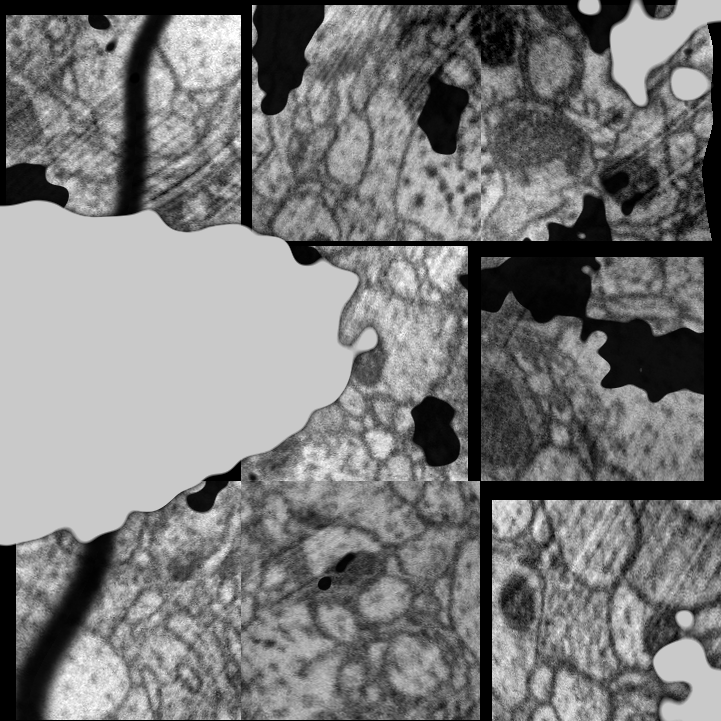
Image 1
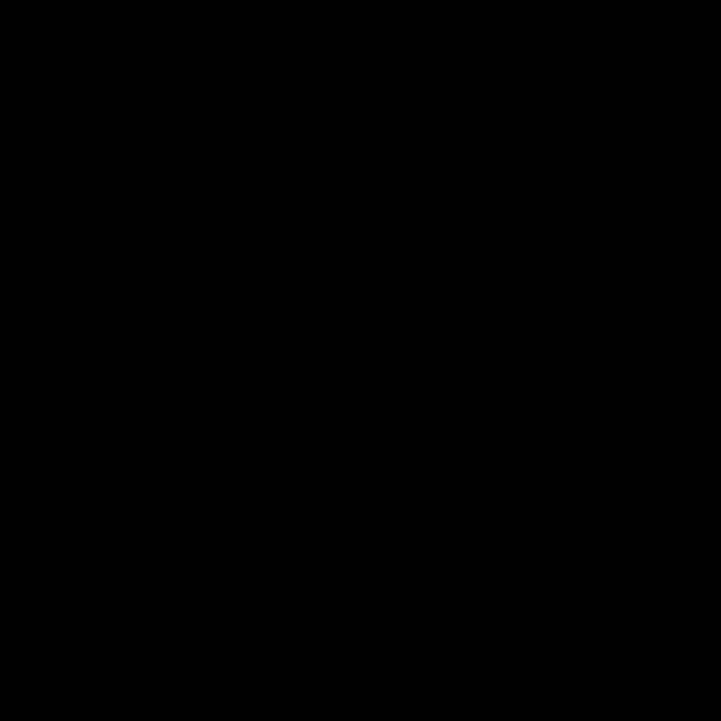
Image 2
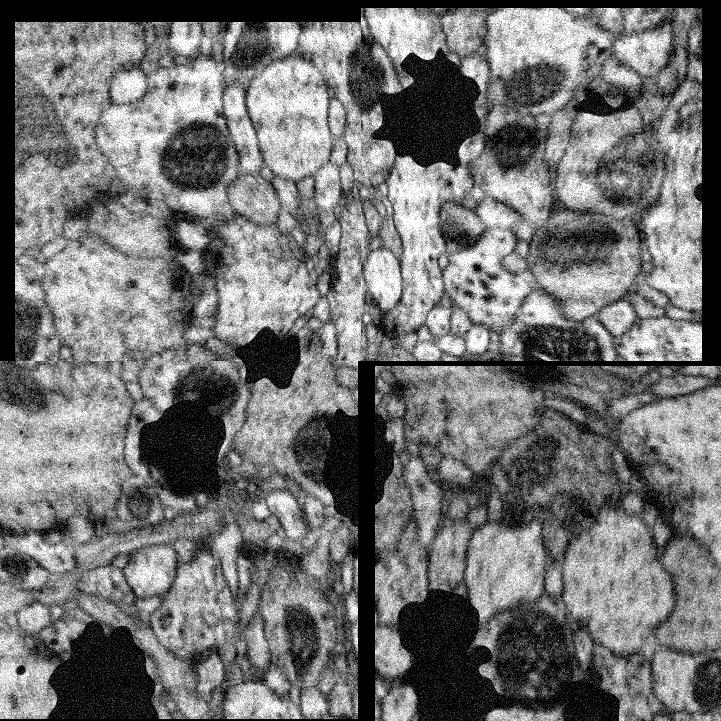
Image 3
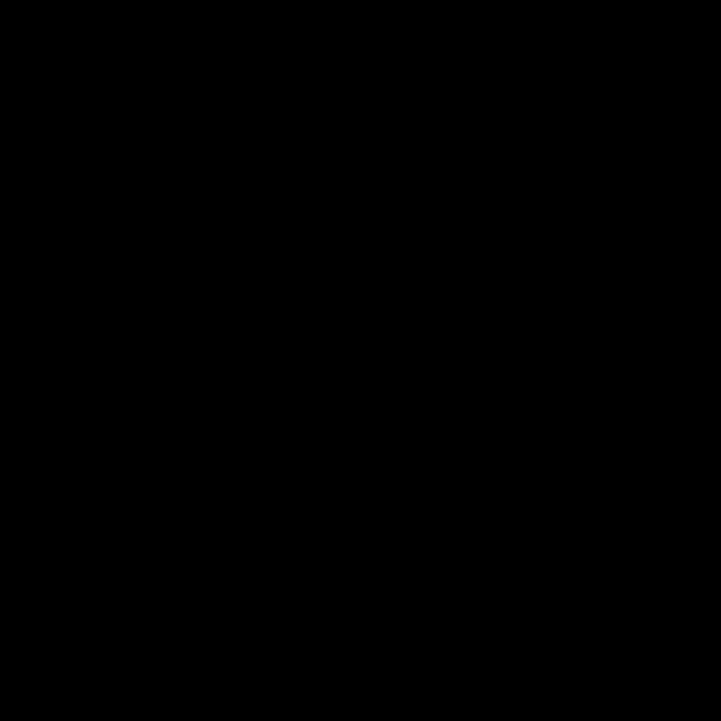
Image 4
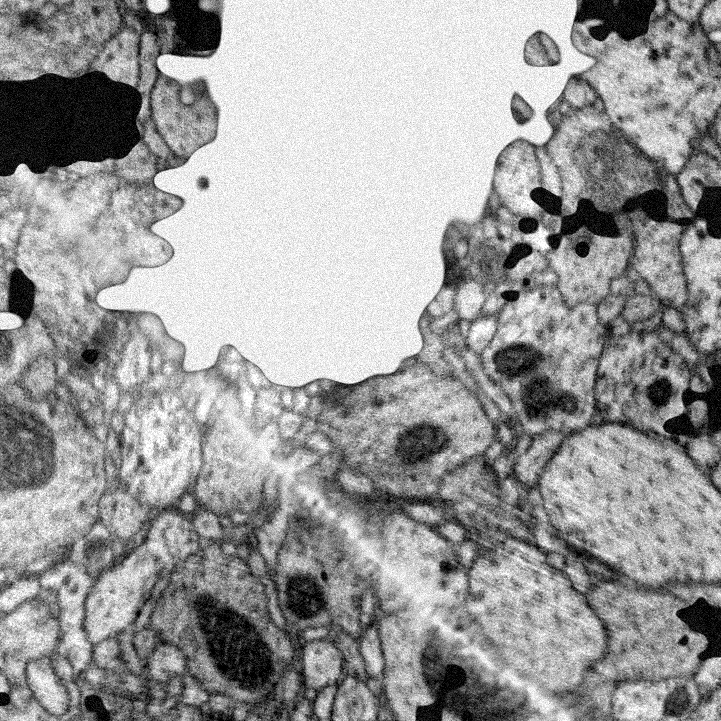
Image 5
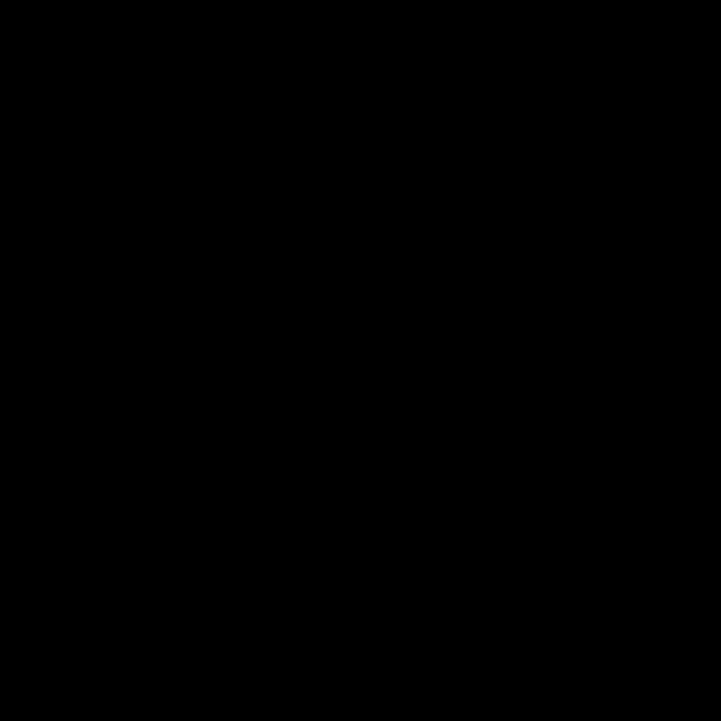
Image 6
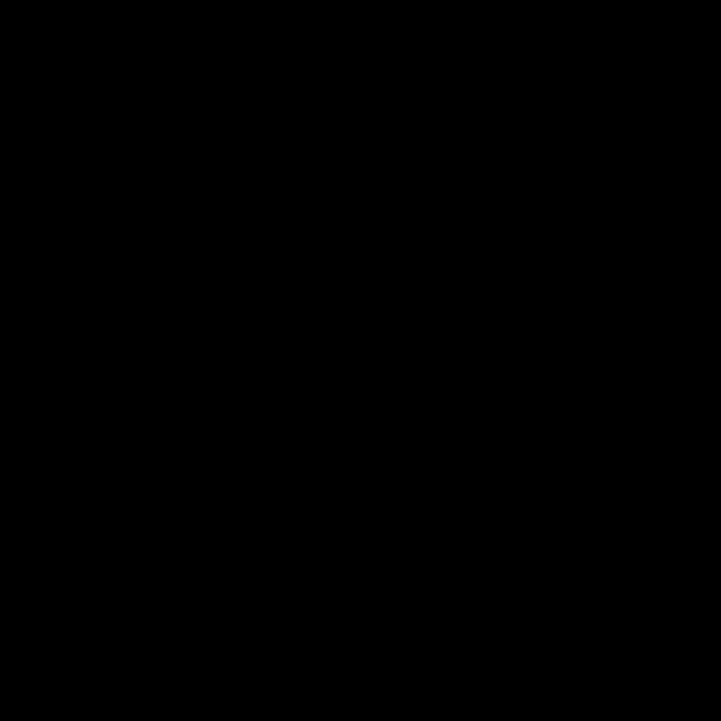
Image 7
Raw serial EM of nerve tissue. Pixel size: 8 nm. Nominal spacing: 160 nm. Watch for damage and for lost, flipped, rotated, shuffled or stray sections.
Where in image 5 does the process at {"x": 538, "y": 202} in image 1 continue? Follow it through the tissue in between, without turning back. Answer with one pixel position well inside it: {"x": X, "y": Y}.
{"x": 588, "y": 262}

